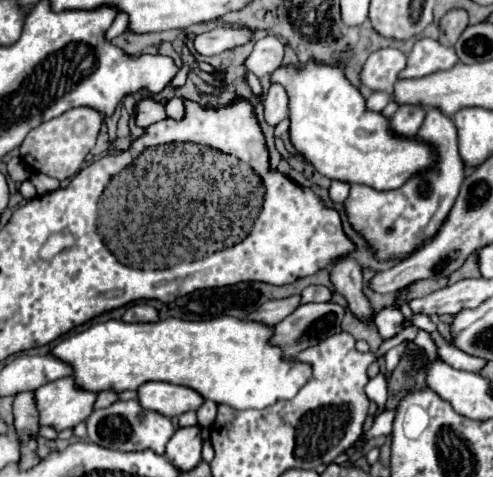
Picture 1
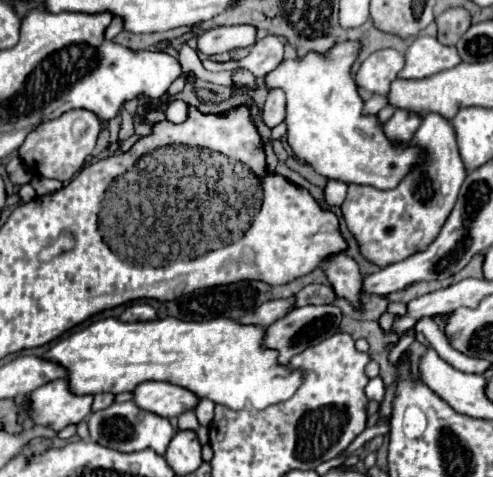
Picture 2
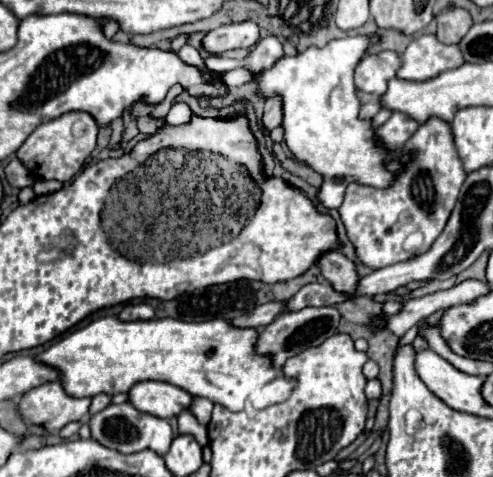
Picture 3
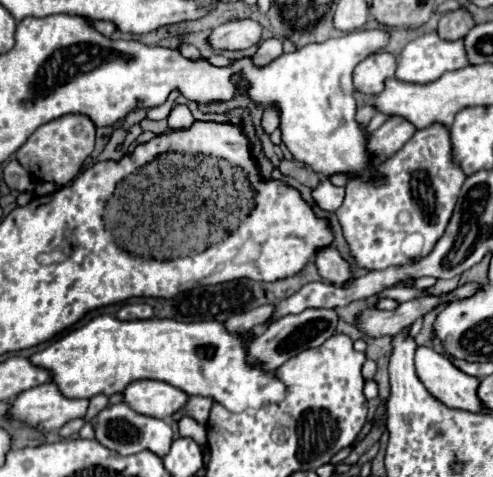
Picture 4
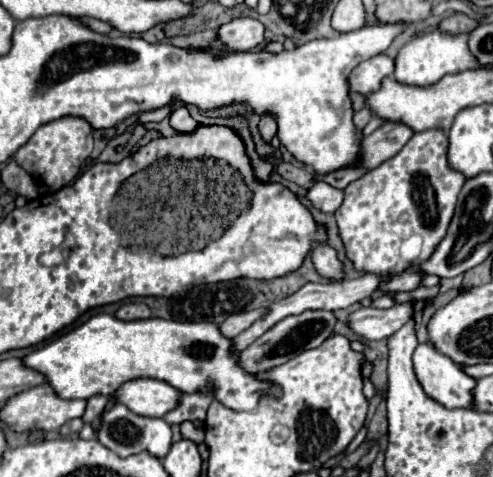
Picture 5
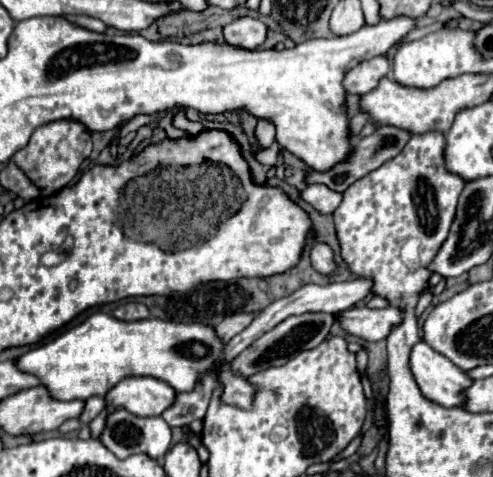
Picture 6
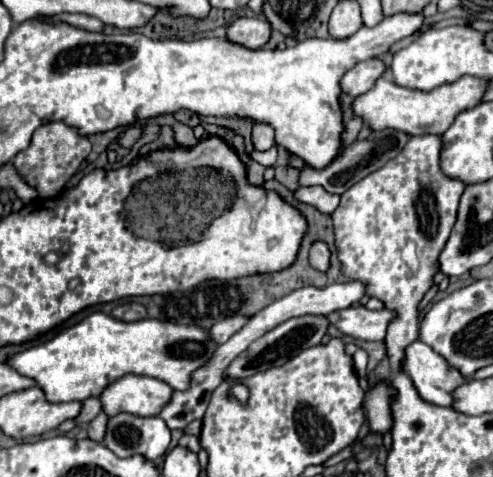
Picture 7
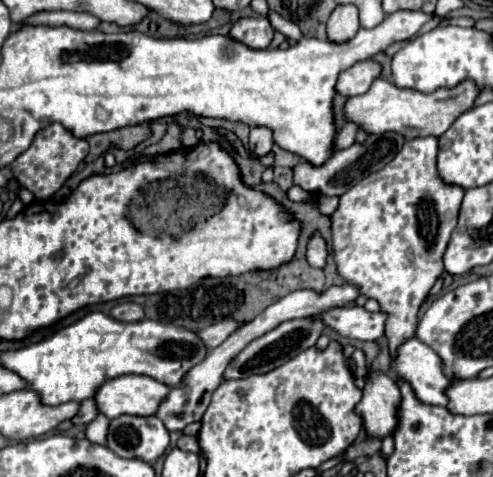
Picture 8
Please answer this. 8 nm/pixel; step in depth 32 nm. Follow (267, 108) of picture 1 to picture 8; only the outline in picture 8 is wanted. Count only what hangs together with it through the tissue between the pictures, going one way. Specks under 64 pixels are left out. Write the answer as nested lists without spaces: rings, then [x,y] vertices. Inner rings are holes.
[[[252,126],[250,128],[250,146],[252,146],[252,152],[256,152],[256,154],[270,152],[274,146],[272,130],[264,128],[264,126]]]

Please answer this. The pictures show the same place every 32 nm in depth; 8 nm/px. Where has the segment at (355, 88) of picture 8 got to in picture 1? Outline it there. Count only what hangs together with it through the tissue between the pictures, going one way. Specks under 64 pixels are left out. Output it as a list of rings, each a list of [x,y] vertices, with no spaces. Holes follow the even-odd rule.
[[[398,48],[378,50],[364,64],[362,84],[392,94],[392,88],[398,80],[398,74],[404,70],[404,64],[406,64],[406,54],[400,52]]]

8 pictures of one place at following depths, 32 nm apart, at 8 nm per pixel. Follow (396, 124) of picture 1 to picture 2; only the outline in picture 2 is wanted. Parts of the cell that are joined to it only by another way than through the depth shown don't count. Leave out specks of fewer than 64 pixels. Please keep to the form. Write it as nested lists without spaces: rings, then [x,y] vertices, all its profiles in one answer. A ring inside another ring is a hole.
[[[396,110],[394,116],[384,124],[384,132],[394,142],[408,142],[412,140],[416,128],[422,124],[422,116],[416,116],[416,112],[404,112]]]

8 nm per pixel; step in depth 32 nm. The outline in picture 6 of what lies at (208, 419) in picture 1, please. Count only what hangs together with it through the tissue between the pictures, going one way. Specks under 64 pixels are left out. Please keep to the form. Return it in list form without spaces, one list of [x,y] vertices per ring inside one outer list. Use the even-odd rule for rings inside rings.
[[[210,374],[202,376],[202,382],[192,392],[180,392],[176,396],[176,402],[172,404],[172,408],[168,408],[162,414],[162,418],[170,426],[184,426],[184,424],[190,424],[192,420],[204,420],[206,408],[210,404],[210,398],[216,386],[218,382],[214,376]]]

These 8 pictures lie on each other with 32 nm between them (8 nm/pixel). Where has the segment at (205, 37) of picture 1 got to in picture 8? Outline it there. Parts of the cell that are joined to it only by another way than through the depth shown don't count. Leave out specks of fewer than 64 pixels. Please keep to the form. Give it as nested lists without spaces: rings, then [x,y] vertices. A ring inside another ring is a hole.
[[[266,16],[258,18],[240,18],[232,28],[230,34],[232,40],[246,44],[248,48],[266,48],[272,40],[274,28],[270,26]]]

